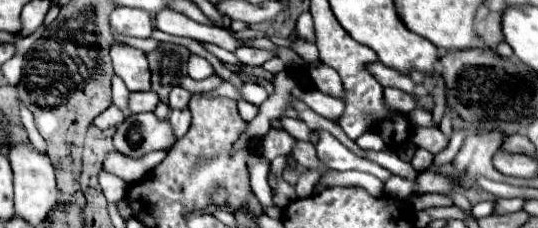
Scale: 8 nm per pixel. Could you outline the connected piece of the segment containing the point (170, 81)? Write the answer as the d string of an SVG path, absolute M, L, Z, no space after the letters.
M161 43L159 49L147 53L149 69L151 69L151 85L153 91L161 97L161 101L169 107L167 95L169 91L179 85L187 71L187 59L191 51L183 45L175 43Z

